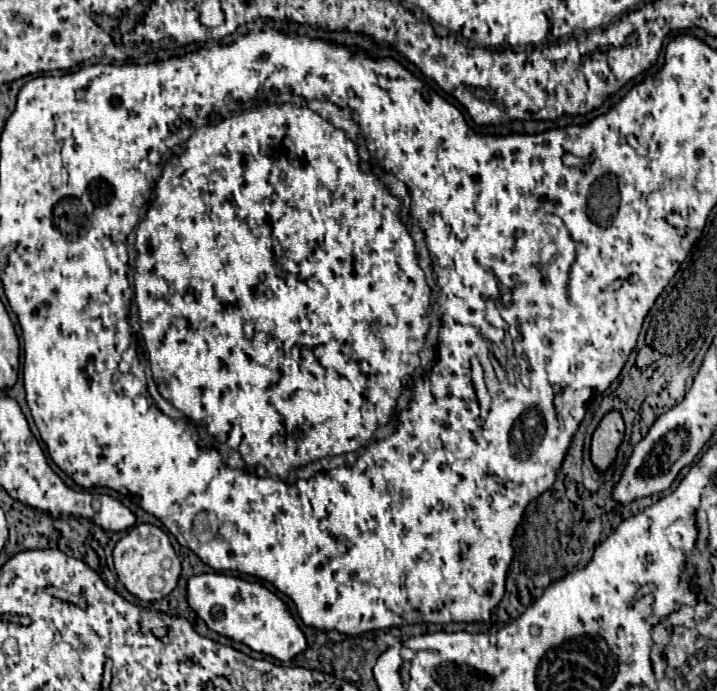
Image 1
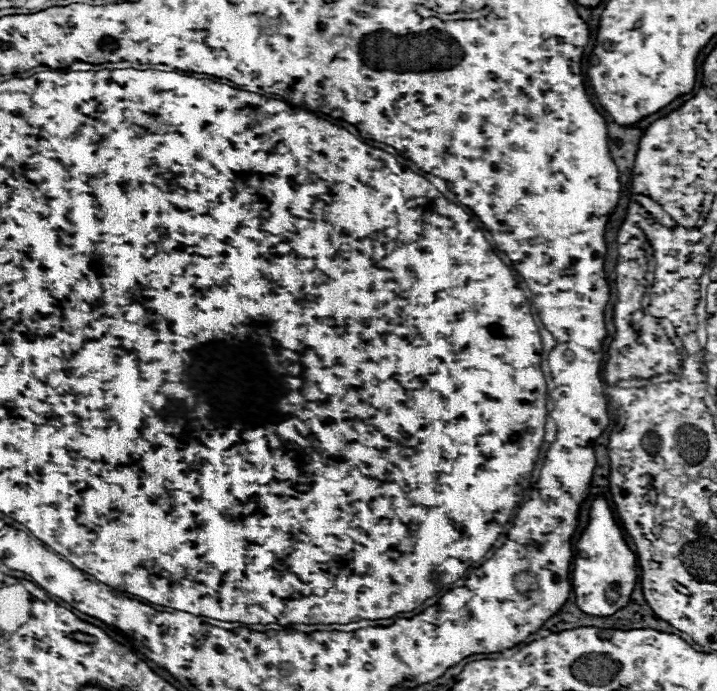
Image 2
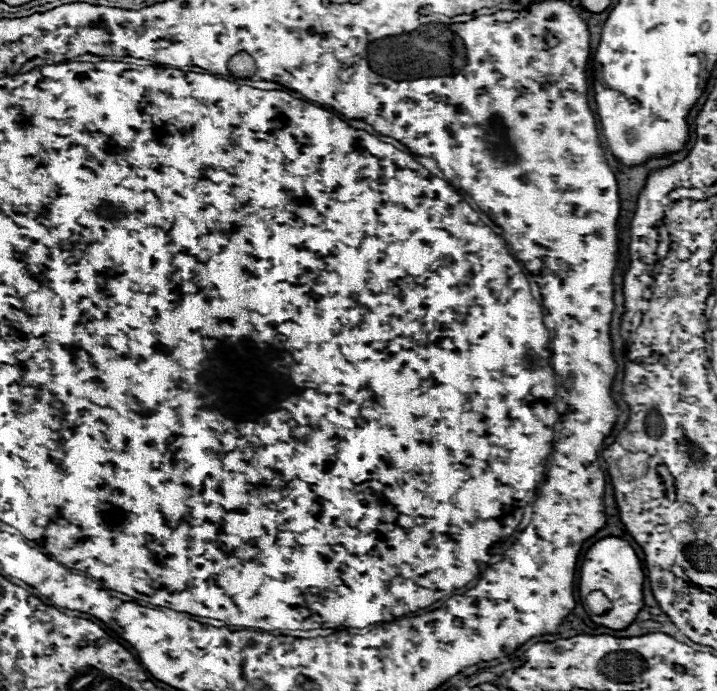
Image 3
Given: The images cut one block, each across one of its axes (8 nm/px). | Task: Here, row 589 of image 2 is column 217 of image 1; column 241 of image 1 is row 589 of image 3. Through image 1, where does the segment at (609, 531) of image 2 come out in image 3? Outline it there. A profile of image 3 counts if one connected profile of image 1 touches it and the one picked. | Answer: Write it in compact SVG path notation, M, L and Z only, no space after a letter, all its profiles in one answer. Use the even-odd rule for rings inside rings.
M606 536L586 550L584 562L580 568L580 584L578 584L580 600L586 604L586 596L592 590L602 590L612 602L612 608L604 612L602 616L590 616L592 622L614 628L614 630L626 628L636 618L638 610L642 608L642 584L644 584L642 562L626 540L616 536Z

